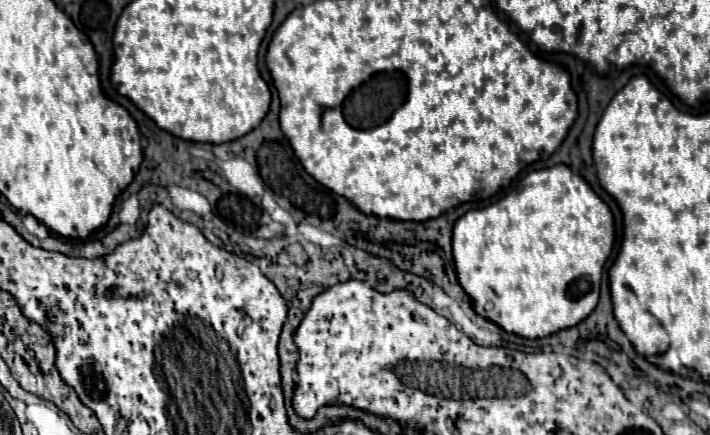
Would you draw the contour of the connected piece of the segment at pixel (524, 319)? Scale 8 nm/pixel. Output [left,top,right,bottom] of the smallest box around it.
[452,165,616,339]

